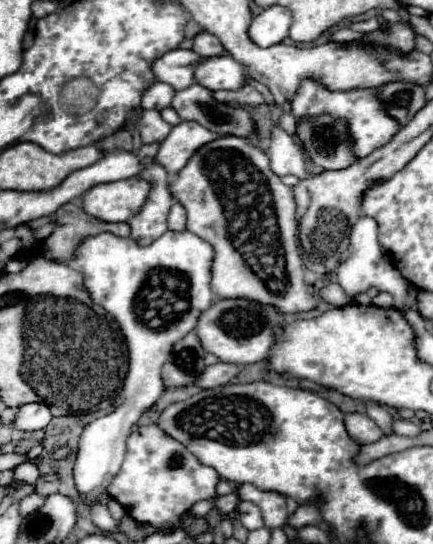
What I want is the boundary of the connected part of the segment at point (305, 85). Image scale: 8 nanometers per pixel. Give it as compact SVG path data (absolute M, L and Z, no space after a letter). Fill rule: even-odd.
M306 80L302 82L300 90L296 92L296 98L292 100L292 114L302 120L314 114L330 114L334 118L346 118L348 126L350 126L350 136L354 140L352 148L354 154L358 154L358 158L364 158L366 154L370 154L374 148L382 146L384 142L388 142L396 130L400 128L398 122L394 122L394 118L390 118L384 110L384 106L378 102L376 98L378 90L350 90L350 92L330 92L326 90L322 84Z

